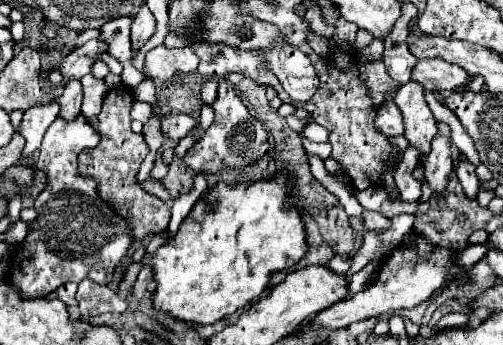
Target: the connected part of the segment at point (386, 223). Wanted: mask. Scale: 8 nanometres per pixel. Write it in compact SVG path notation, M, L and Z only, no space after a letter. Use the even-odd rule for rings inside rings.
M364 210L363 220L366 231L380 233L380 231L386 231L390 227L390 219L375 211Z

